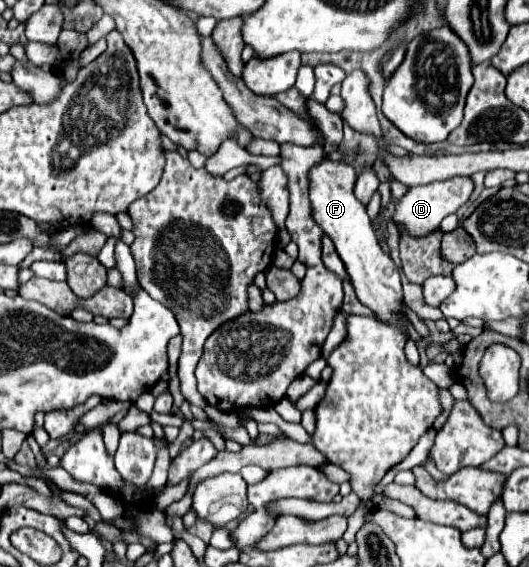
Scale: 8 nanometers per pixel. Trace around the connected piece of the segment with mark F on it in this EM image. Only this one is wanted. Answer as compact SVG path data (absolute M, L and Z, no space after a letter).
M324 157L320 163L316 163L310 169L308 179L310 179L308 197L310 197L310 207L312 207L312 219L316 221L318 227L322 227L322 231L336 245L336 251L346 265L346 271L350 275L350 281L354 285L358 299L364 305L368 305L380 321L404 327L396 319L396 313L404 311L400 273L398 273L398 267L394 265L394 261L382 251L382 247L374 235L374 229L370 225L366 207L354 195L354 183L356 183L354 167L348 163L340 163L340 161L332 161L332 159Z

